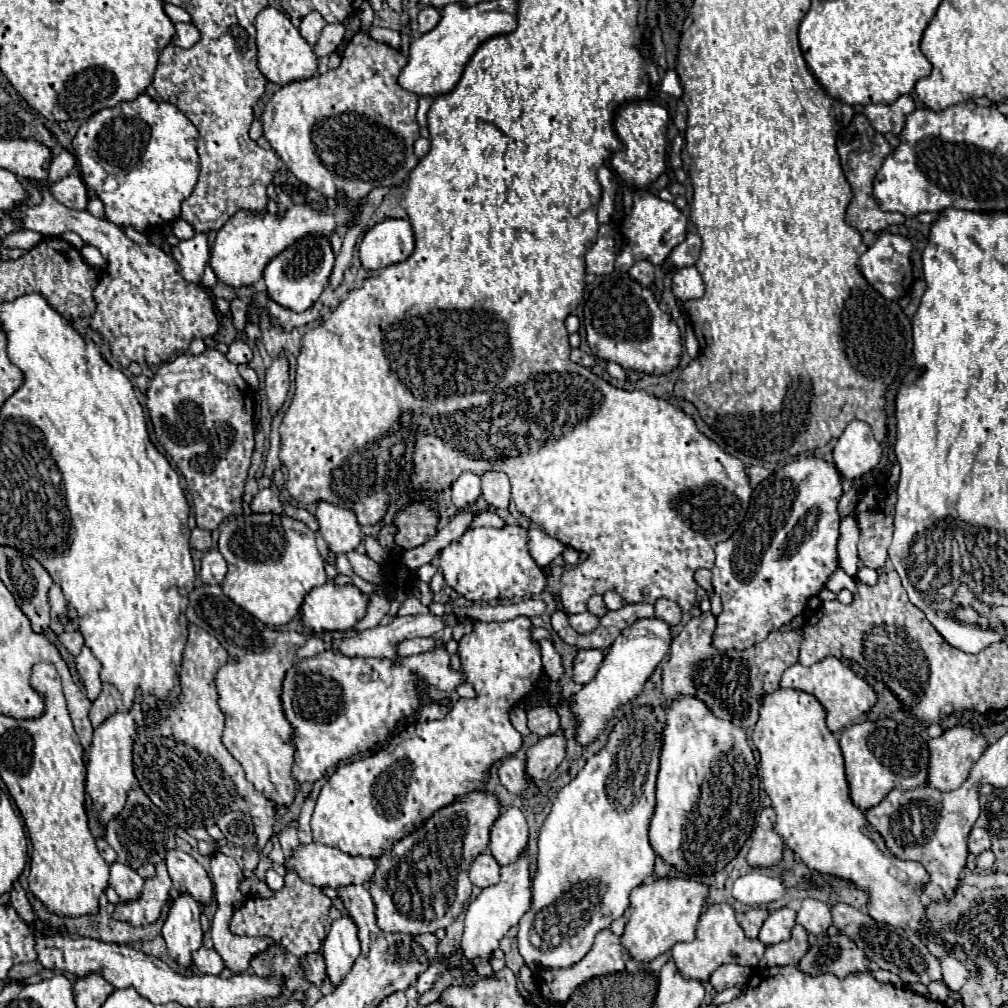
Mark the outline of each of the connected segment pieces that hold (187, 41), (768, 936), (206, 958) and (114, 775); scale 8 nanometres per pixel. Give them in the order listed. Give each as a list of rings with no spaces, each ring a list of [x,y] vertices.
[[[178,22],[178,24],[174,24],[174,28],[176,28],[176,34],[172,36],[172,44],[180,46],[180,48],[190,48],[200,38],[200,32],[194,24],[180,24]]]
[[[786,906],[780,908],[780,910],[770,912],[770,916],[766,918],[766,922],[760,928],[758,940],[764,946],[770,946],[770,944],[778,944],[782,940],[788,940],[790,938],[790,930],[796,924],[794,918],[796,918],[796,912],[790,910],[790,908],[786,908]]]
[[[200,946],[200,948],[192,954],[192,964],[198,966],[198,970],[200,970],[202,974],[220,974],[222,968],[224,968],[222,958],[220,958],[214,950],[204,948],[204,946]]]
[[[136,692],[136,700],[128,712],[114,712],[104,720],[104,724],[94,728],[94,738],[88,750],[88,776],[86,776],[86,792],[90,794],[102,824],[106,824],[110,818],[118,816],[124,808],[126,794],[132,786],[136,786],[134,770],[132,770],[132,744],[134,734],[138,726],[144,722],[144,710],[142,710],[142,692]]]

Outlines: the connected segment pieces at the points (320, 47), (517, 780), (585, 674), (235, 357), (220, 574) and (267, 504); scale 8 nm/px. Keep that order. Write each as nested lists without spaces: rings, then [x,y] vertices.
[[[326,24],[324,30],[322,30],[322,34],[320,34],[318,44],[314,46],[314,54],[318,58],[332,54],[338,48],[338,44],[342,42],[344,32],[346,32],[346,28],[342,24]]]
[[[508,756],[500,762],[498,766],[498,776],[500,782],[506,786],[506,790],[510,794],[518,794],[518,796],[532,796],[536,792],[534,786],[530,786],[526,772],[524,772],[524,760],[516,758],[516,756]]]
[[[580,650],[574,658],[572,680],[576,684],[586,684],[588,680],[592,680],[594,674],[598,672],[598,666],[600,666],[602,658],[604,658],[602,650]]]
[[[236,338],[230,344],[230,350],[226,354],[226,358],[234,364],[248,364],[252,360],[252,348],[248,346],[248,342],[244,342],[242,338]]]
[[[208,550],[202,556],[202,568],[200,568],[200,578],[206,584],[220,584],[226,574],[226,560],[218,550]]]
[[[262,488],[254,496],[254,500],[250,502],[250,508],[252,508],[252,512],[276,512],[276,514],[280,514],[282,502],[278,500],[278,496],[272,488]]]

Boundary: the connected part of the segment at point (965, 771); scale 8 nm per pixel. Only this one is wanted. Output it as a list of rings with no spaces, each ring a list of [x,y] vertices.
[[[954,726],[950,730],[946,730],[942,736],[928,740],[928,748],[930,748],[930,766],[928,766],[928,786],[938,788],[942,792],[950,792],[956,790],[970,774],[972,766],[976,764],[976,760],[984,754],[984,750],[988,748],[988,742],[982,734],[974,732],[970,726]]]

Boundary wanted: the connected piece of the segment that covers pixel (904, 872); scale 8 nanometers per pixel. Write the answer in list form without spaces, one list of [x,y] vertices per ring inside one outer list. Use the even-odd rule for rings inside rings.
[[[776,688],[774,692],[760,698],[760,718],[752,730],[752,740],[760,752],[762,784],[772,800],[772,808],[776,810],[776,830],[782,840],[802,858],[808,868],[818,870],[820,874],[838,872],[838,876],[848,878],[856,886],[868,890],[868,916],[872,916],[876,922],[908,926],[910,930],[922,932],[924,904],[920,902],[920,892],[928,882],[928,874],[918,862],[904,862],[892,856],[884,846],[880,834],[868,826],[864,812],[852,804],[844,776],[842,752],[836,736],[826,728],[824,706],[808,692],[794,688]]]

